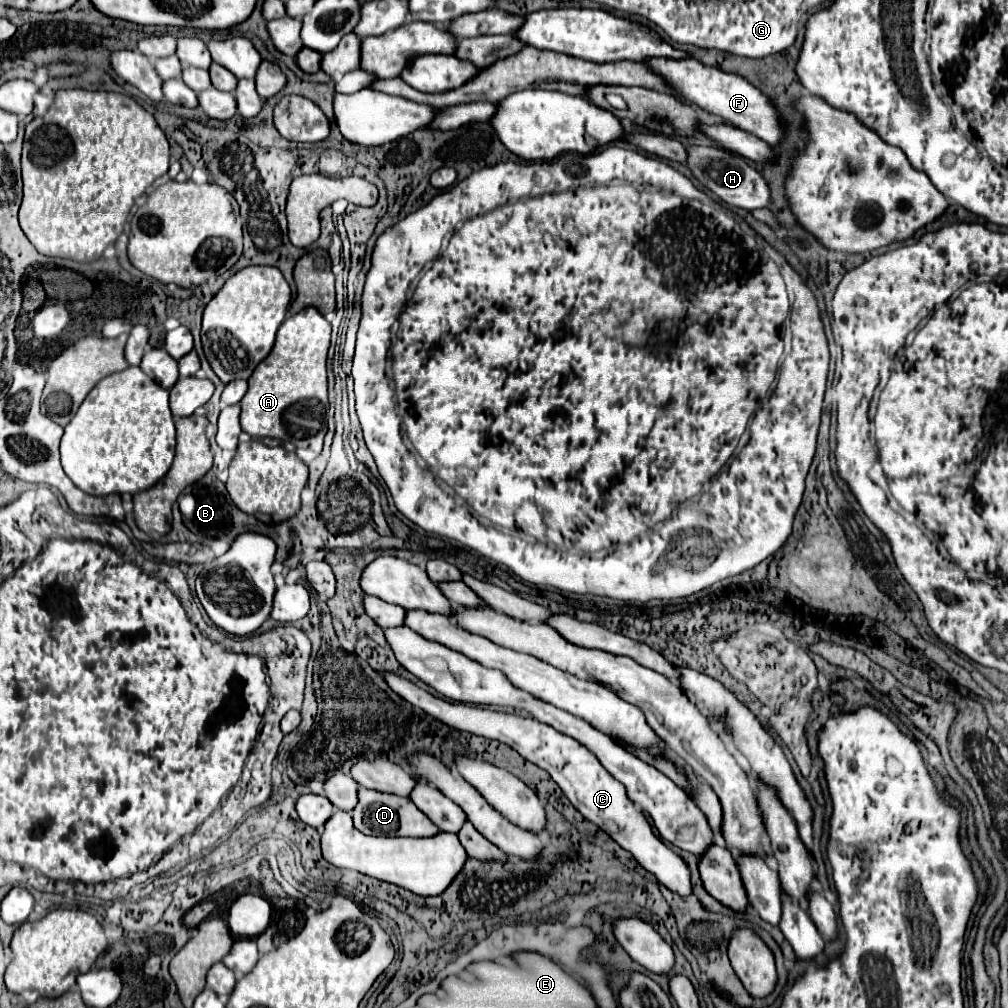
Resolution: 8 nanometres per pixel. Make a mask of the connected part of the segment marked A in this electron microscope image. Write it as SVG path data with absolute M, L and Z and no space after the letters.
M313 306L305 308L303 312L297 312L295 316L287 318L279 330L277 340L271 350L271 354L255 368L255 372L249 378L249 390L243 396L241 402L241 428L255 436L255 438L279 438L283 442L293 442L295 446L311 448L313 452L323 450L323 438L327 432L327 410L329 410L329 398L327 398L327 350L331 340L331 324L315 310Z

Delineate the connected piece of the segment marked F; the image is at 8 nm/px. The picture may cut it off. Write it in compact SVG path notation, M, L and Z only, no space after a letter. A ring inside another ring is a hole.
M649 58L643 62L651 70L655 70L657 76L665 80L665 84L677 94L679 100L683 100L689 106L701 108L709 114L715 114L721 118L721 122L733 124L745 132L751 132L753 136L777 144L781 138L781 128L779 128L779 118L777 110L773 104L765 98L761 90L755 90L745 78L739 78L737 74L727 74L721 70L715 70L711 66L703 66L701 62L693 58L683 58L683 60L673 60L673 58Z

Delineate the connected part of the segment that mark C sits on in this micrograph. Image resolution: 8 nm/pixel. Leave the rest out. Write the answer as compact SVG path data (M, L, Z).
M383 674L389 688L403 696L407 702L413 706L425 710L429 716L445 722L447 726L453 726L457 730L465 730L483 738L499 740L513 750L517 750L523 758L529 762L541 766L543 770L549 772L549 776L559 784L563 794L569 798L569 802L593 824L597 824L603 832L607 832L621 848L631 852L635 860L657 880L667 886L669 890L675 890L677 894L691 894L691 882L689 882L689 868L687 864L673 852L669 850L651 830L647 818L643 816L641 810L633 806L633 802L627 798L621 782L613 780L611 774L597 762L597 758L575 738L567 734L559 734L555 728L527 716L513 716L513 714L503 714L503 712L493 712L487 708L475 708L467 706L463 702L449 702L445 698L433 696L419 686L407 682L405 678L399 678L397 674Z

